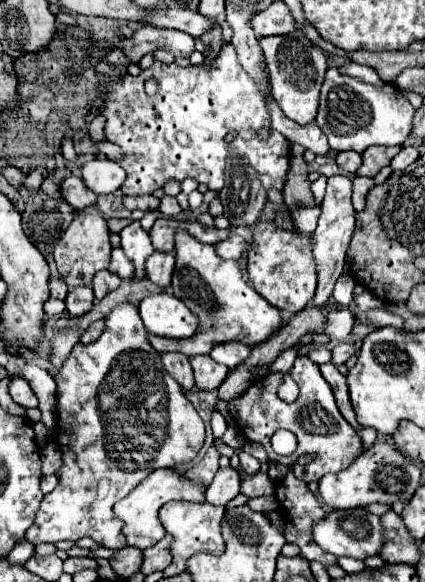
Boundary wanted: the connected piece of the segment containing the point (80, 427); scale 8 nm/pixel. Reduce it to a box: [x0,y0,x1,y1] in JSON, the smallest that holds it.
[25,301,205,549]

